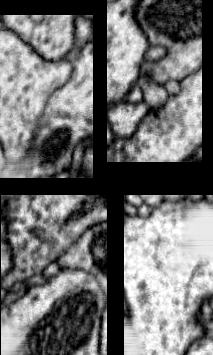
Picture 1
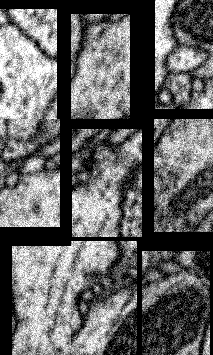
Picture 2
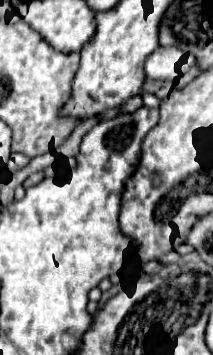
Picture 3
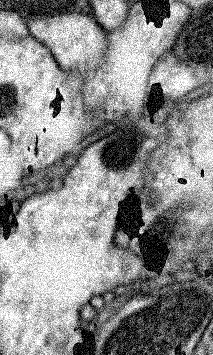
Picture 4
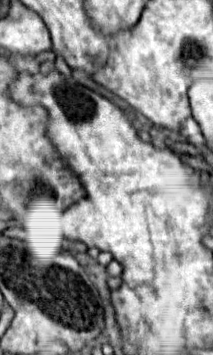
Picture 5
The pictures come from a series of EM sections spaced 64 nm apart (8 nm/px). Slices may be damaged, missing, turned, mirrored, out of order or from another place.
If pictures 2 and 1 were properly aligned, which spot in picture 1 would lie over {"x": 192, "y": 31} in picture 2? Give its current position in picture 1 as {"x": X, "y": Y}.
{"x": 167, "y": 25}

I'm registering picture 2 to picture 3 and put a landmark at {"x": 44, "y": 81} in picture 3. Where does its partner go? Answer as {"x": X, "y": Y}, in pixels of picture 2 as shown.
{"x": 39, "y": 88}

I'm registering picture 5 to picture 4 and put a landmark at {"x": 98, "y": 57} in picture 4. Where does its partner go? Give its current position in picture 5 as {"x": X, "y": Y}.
{"x": 97, "y": 12}

